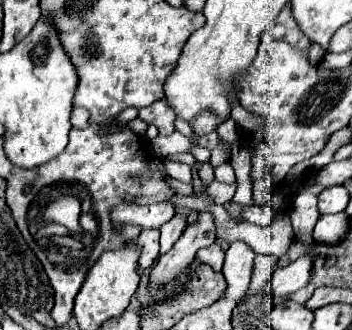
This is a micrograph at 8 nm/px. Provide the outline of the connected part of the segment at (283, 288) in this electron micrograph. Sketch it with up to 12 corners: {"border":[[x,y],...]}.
{"border":[[308,255],[272,273],[274,303],[308,283]]}

